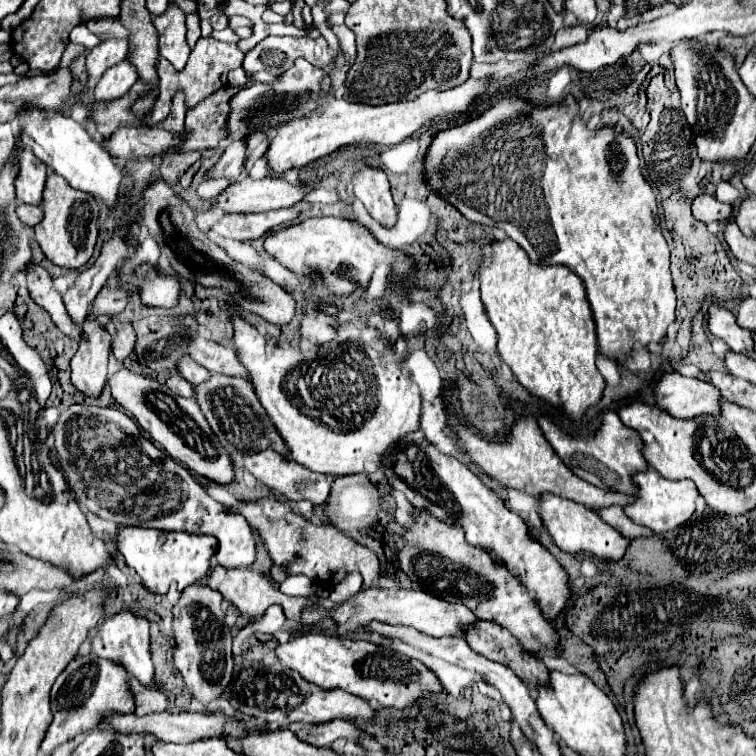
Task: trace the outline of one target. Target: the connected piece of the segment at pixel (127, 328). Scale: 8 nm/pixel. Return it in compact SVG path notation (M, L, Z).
M124 324L122 328L118 328L118 334L112 338L112 354L118 358L118 360L124 360L130 350L134 348L134 330L132 330L132 324Z

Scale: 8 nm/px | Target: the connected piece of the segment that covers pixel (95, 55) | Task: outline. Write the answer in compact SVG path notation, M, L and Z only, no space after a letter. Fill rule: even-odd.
M110 38L104 44L98 44L90 52L90 56L86 58L86 66L88 66L88 72L90 72L90 82L96 84L110 66L122 62L128 54L128 48L130 48L128 38Z

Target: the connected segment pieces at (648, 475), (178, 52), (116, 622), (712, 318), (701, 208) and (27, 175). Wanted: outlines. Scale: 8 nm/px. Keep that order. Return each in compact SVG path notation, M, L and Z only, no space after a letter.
M646 468L642 472L632 474L632 482L638 488L636 500L628 506L624 506L624 512L630 520L634 520L640 526L650 528L656 534L662 534L666 530L672 530L680 524L684 524L694 514L694 500L698 496L698 490L690 480L666 480L664 476L658 476L654 468Z
M170 2L162 16L152 18L158 30L160 54L176 68L182 70L190 56L190 46L186 42L186 16L176 2Z
M120 610L118 614L104 618L96 626L96 630L90 638L90 644L92 644L92 652L96 656L100 656L100 658L110 656L110 660L122 664L128 670L128 674L138 678L142 684L152 682L154 664L150 658L150 632L148 632L148 620L146 618L134 614L132 610Z
M712 304L708 308L708 330L716 338L722 338L734 352L752 350L752 332L746 328L740 328L736 324L734 314L718 304Z
M700 194L692 200L692 216L700 222L716 222L716 220L728 220L732 212L730 204L718 202L710 194Z
M20 150L18 152L20 172L16 176L16 194L24 204L42 204L42 192L48 176L46 164L34 156L34 152Z

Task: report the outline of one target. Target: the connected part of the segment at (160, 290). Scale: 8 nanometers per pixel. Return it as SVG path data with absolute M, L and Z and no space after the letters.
M152 264L138 266L132 272L130 284L136 286L142 306L148 308L174 308L182 294L178 276L160 274L160 270Z

